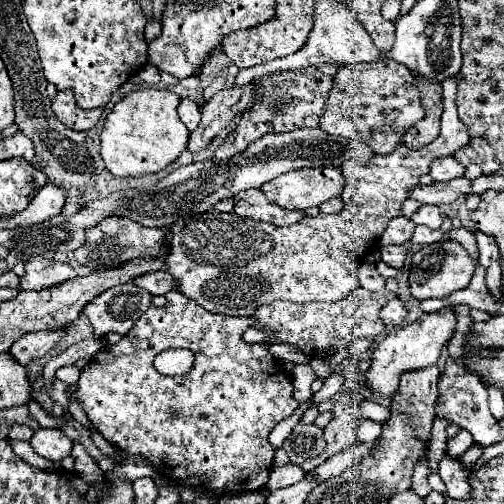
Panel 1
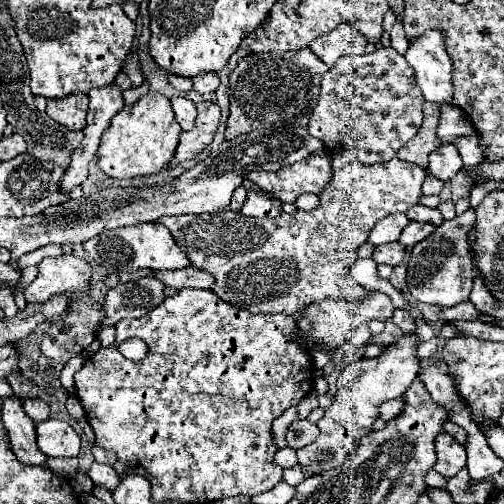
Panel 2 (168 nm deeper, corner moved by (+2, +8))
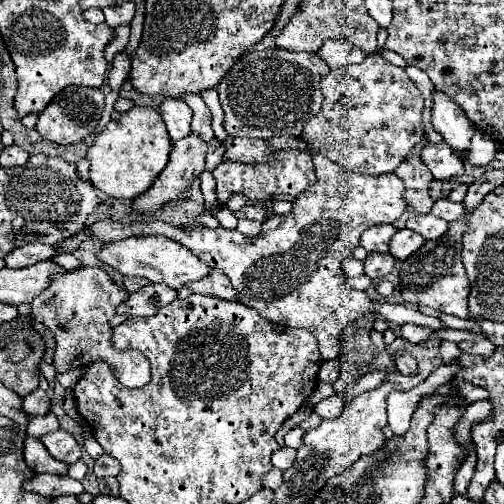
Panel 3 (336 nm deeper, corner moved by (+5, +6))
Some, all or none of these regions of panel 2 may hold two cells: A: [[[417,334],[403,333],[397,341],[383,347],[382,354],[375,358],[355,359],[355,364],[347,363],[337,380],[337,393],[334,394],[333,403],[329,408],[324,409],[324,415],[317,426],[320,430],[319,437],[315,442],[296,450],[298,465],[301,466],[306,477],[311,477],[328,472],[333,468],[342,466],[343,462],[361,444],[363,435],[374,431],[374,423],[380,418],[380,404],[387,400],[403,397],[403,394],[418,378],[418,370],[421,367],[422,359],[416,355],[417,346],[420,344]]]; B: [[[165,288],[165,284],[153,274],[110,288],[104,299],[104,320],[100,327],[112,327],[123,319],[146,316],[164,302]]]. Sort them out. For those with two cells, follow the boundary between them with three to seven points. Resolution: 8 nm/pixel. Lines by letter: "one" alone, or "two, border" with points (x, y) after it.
A: one
B: one

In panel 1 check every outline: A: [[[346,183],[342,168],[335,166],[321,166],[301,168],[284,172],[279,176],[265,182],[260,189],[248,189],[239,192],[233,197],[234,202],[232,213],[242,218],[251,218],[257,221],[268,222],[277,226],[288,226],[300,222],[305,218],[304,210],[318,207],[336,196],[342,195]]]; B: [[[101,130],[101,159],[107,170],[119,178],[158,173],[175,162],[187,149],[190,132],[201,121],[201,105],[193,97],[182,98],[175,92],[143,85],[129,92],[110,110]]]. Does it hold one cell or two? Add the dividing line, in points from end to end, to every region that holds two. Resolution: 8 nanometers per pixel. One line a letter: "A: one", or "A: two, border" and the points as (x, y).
A: two, border (259, 189), (274, 203), (282, 207), (303, 210)
B: two, border (181, 99), (176, 107), (177, 114), (190, 131)

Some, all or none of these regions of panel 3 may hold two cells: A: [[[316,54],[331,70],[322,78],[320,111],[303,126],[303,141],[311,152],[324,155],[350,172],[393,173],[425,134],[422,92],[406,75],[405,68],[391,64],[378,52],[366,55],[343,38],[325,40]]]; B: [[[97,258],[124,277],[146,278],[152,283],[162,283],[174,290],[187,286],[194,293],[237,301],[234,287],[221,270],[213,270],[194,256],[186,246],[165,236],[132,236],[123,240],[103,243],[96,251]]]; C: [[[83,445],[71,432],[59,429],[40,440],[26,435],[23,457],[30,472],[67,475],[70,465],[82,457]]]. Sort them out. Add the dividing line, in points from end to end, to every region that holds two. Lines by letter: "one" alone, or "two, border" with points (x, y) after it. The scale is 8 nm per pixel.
A: two, border (366, 55), (360, 63), (331, 69)
B: two, border (211, 269), (206, 275), (190, 281), (187, 285)
C: two, border (40, 440), (54, 457), (69, 466)

